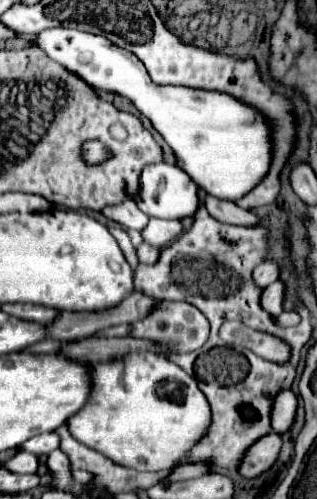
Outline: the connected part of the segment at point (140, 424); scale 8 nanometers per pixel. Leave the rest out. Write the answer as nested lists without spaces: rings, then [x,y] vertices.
[[[131,353],[125,359],[97,363],[97,373],[93,373],[93,397],[89,397],[89,405],[79,409],[67,421],[71,435],[79,443],[133,471],[161,471],[165,467],[173,467],[181,459],[187,459],[193,447],[205,437],[205,433],[209,433],[209,425],[211,405],[197,387],[197,381],[193,381],[193,377],[177,365],[169,363],[169,359],[153,353]]]

